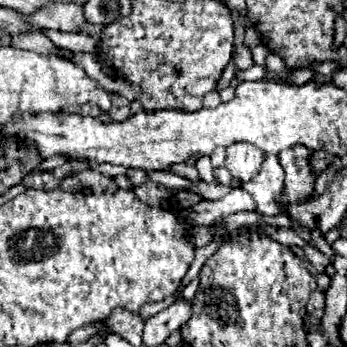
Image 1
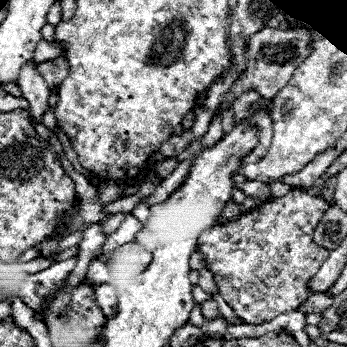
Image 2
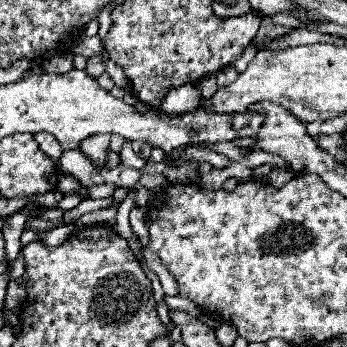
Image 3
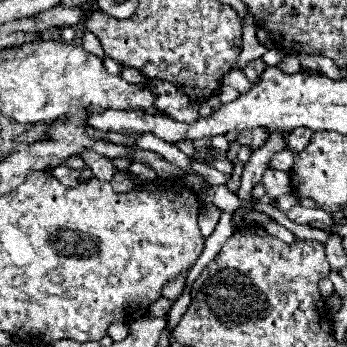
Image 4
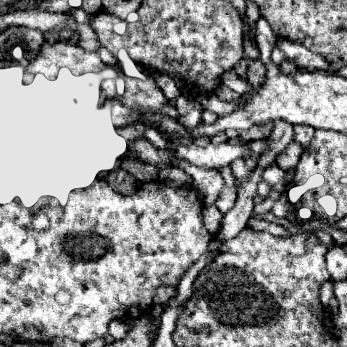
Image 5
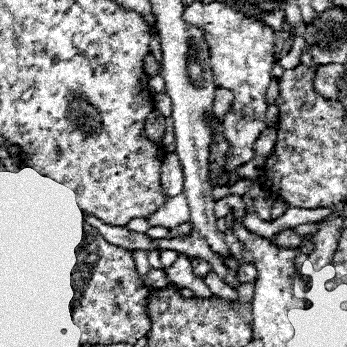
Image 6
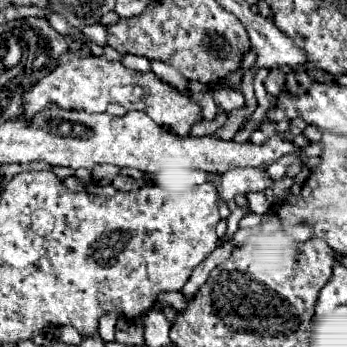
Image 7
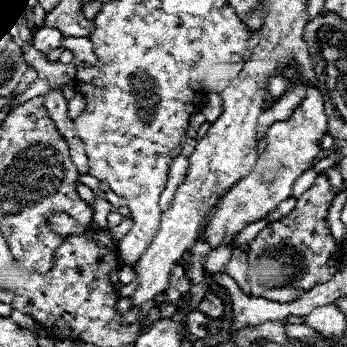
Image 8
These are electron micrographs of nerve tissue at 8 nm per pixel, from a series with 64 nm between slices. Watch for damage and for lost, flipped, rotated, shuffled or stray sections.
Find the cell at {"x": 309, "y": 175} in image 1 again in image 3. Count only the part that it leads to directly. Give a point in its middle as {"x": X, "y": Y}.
{"x": 48, "y": 145}

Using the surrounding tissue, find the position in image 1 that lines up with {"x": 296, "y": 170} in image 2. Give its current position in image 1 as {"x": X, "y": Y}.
{"x": 82, "y": 67}

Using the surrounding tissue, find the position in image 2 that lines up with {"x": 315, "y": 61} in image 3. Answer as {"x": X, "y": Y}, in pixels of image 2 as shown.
{"x": 327, "y": 126}

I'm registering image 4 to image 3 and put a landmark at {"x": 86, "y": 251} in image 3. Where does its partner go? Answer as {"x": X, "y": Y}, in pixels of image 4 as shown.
{"x": 260, "y": 251}

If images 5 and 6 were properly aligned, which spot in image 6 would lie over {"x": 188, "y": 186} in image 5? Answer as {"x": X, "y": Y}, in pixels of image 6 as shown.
{"x": 165, "y": 191}

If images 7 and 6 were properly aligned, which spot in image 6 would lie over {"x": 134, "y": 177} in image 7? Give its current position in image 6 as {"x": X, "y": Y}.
{"x": 164, "y": 131}

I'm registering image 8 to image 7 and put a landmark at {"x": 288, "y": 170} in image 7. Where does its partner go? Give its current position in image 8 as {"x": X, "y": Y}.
{"x": 130, "y": 275}

